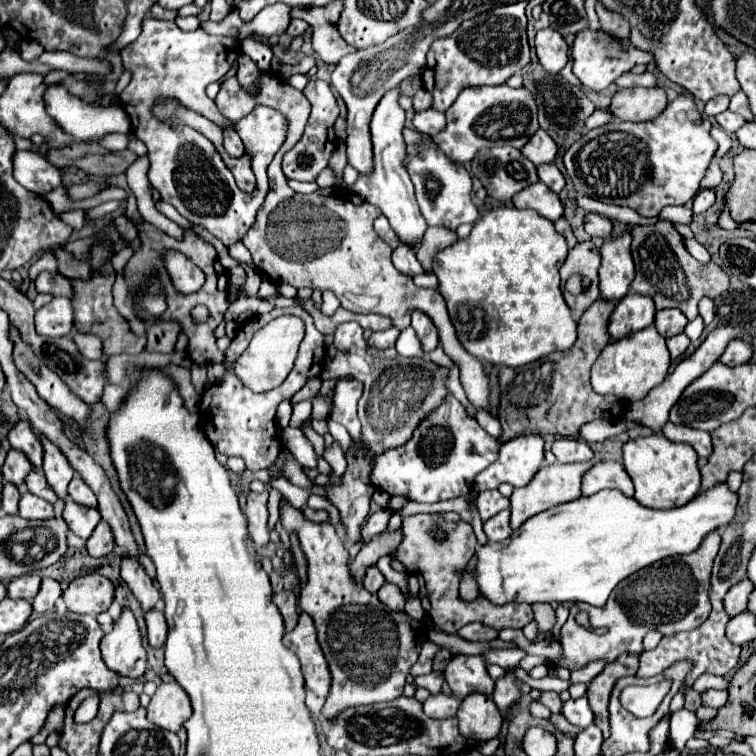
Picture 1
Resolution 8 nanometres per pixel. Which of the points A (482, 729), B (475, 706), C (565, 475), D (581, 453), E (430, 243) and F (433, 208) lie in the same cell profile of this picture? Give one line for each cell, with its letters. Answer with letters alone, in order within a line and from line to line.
A B
C
D
E
F

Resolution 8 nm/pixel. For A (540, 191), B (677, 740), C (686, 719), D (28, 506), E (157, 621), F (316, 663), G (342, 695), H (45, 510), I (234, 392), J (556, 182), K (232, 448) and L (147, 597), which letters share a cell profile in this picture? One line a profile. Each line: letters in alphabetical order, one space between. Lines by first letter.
A
B C
D H
E
F
G
I K
J
L

